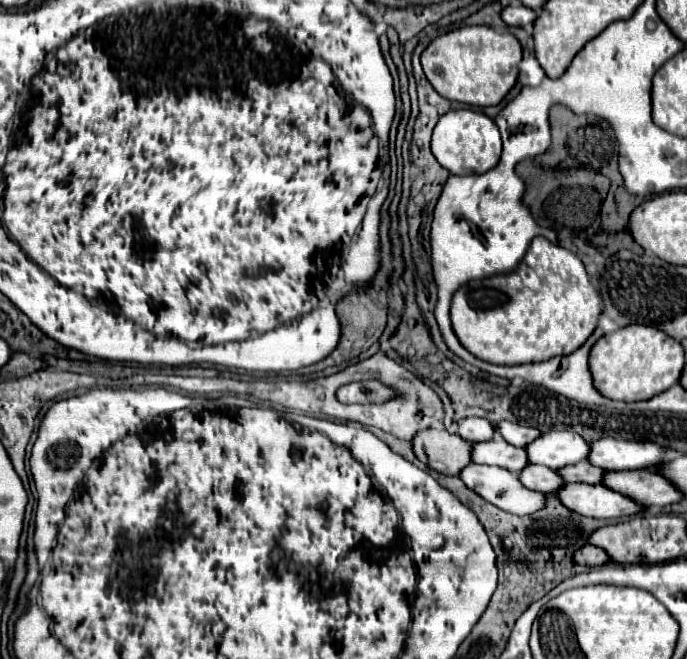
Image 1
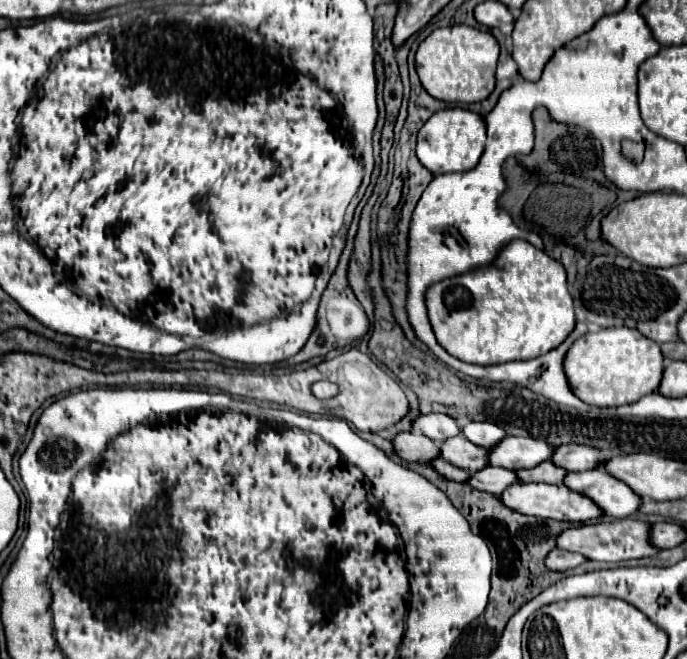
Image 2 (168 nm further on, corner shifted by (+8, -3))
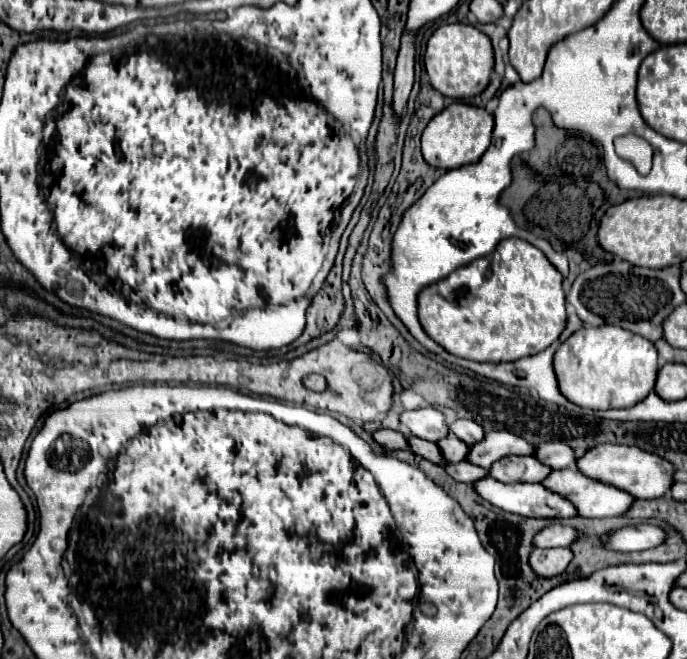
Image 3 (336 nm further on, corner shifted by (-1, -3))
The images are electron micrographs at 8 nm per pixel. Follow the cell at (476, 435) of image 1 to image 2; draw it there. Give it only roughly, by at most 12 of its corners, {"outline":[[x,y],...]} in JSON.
{"outline":[[443,413],[419,415],[413,431],[435,445],[459,435],[453,417]]}

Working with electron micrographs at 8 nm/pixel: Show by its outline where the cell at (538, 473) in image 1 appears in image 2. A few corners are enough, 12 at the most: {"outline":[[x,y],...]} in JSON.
{"outline":[[487,465],[467,483],[497,495],[517,483],[509,469]]}

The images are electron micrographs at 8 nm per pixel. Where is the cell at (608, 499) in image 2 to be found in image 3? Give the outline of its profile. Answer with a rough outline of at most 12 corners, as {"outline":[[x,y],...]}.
{"outline":[[552,471],[548,489],[570,499],[580,517],[626,515],[634,497],[586,477]]}

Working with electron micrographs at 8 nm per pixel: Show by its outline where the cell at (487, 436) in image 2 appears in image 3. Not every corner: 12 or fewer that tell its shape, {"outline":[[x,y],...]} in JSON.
{"outline":[[458,419],[452,433],[474,445],[484,439],[484,427],[474,421]]}

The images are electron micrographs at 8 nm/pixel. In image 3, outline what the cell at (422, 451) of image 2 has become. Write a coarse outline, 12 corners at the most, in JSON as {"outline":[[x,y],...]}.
{"outline":[[380,429],[374,439],[386,449],[410,449],[402,431]]}

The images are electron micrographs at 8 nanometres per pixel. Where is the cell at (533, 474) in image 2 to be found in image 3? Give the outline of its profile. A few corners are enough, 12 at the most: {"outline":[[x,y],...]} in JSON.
{"outline":[[504,457],[490,475],[502,483],[538,483],[552,469],[536,457]]}

